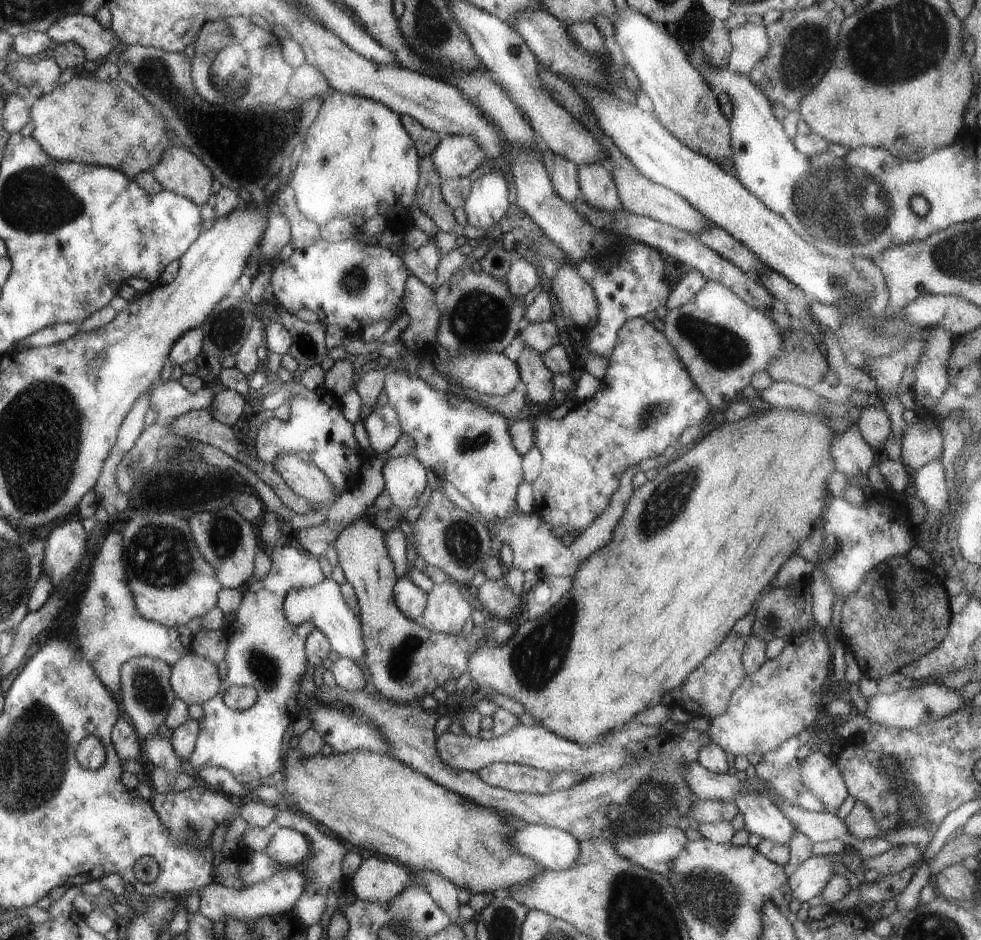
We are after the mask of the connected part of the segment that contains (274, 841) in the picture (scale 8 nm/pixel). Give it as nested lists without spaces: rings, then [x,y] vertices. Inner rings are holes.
[[[279,828],[271,831],[264,852],[277,864],[302,866],[310,855],[310,844],[303,834],[292,829]]]

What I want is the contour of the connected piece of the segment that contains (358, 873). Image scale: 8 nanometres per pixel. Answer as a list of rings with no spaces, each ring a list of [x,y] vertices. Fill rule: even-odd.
[[[369,856],[362,860],[348,881],[357,900],[387,903],[405,888],[407,874],[399,864]]]

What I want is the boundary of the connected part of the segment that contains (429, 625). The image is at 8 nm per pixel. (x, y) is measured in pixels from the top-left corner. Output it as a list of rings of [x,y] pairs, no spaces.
[[[449,579],[443,584],[434,585],[425,596],[425,606],[423,612],[414,621],[418,626],[433,633],[446,633],[451,635],[460,634],[461,628],[470,616],[472,605],[460,594],[460,588]]]

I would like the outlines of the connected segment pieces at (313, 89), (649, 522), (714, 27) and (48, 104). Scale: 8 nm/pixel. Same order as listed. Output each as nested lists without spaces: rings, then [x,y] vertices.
[[[304,63],[299,68],[294,68],[287,84],[286,94],[299,100],[311,100],[324,98],[331,91],[325,78],[315,68]]]
[[[785,408],[755,412],[737,422],[727,422],[711,430],[677,460],[659,468],[653,480],[647,480],[637,490],[633,490],[627,508],[613,530],[611,542],[591,554],[585,564],[579,564],[579,568],[571,576],[571,588],[550,610],[533,621],[523,622],[504,644],[489,647],[481,643],[476,646],[466,665],[472,685],[491,688],[497,694],[521,702],[525,710],[535,716],[547,730],[579,744],[595,744],[605,732],[623,726],[639,710],[659,704],[661,694],[677,688],[683,678],[703,660],[703,656],[707,656],[707,652],[711,652],[725,638],[735,620],[745,616],[754,607],[769,582],[775,578],[775,572],[779,572],[779,568],[789,560],[789,556],[797,550],[799,542],[809,536],[811,526],[819,518],[825,504],[827,476],[833,472],[833,460],[829,456],[829,444],[833,442],[833,438],[835,432],[827,426],[823,414],[805,414]]]
[[[713,19],[705,36],[700,41],[703,58],[711,62],[711,66],[725,67],[731,46],[729,43],[729,30],[720,19]]]
[[[79,71],[69,82],[46,89],[39,97],[30,99],[28,107],[29,122],[33,124],[29,138],[33,138],[45,154],[57,160],[75,160],[93,166],[109,166],[123,172],[129,180],[139,172],[153,168],[159,162],[163,150],[169,146],[167,124],[163,116],[159,116],[151,104],[147,104],[133,88],[129,88],[125,82],[117,78],[111,80],[109,88],[109,82],[101,82]]]

